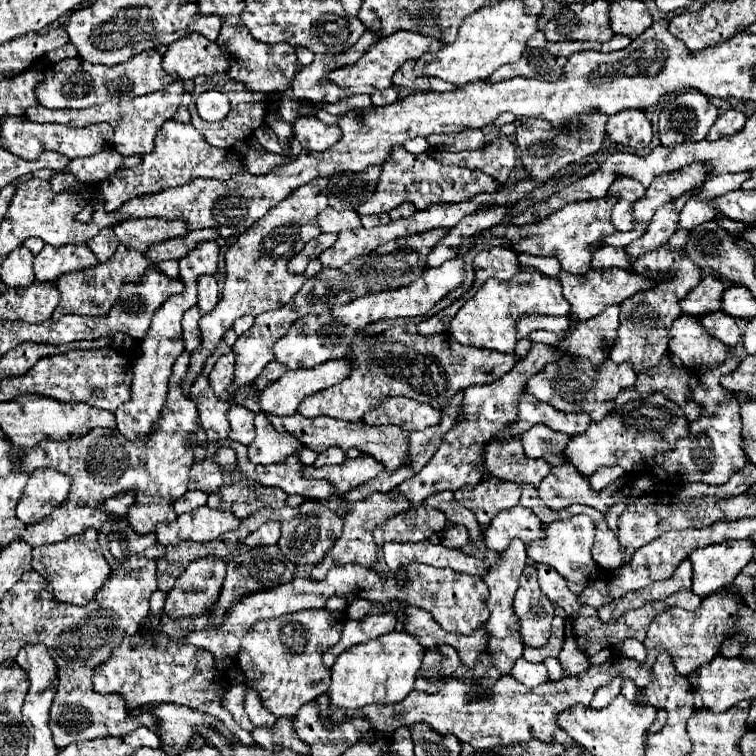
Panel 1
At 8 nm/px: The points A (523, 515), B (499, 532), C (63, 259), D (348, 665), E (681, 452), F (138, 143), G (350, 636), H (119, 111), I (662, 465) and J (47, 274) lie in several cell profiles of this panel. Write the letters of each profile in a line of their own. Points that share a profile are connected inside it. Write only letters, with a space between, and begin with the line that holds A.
A B
C J
D
E I
F H
G

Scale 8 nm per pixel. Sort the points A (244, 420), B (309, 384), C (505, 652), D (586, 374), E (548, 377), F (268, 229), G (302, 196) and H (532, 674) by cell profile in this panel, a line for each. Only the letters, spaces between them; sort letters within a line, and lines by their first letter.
A
B
C
D E
F G
H

